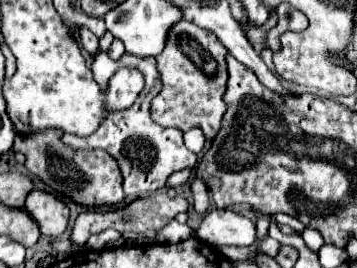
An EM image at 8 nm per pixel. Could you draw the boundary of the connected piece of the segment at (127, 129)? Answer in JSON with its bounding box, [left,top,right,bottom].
[62,51,198,197]

